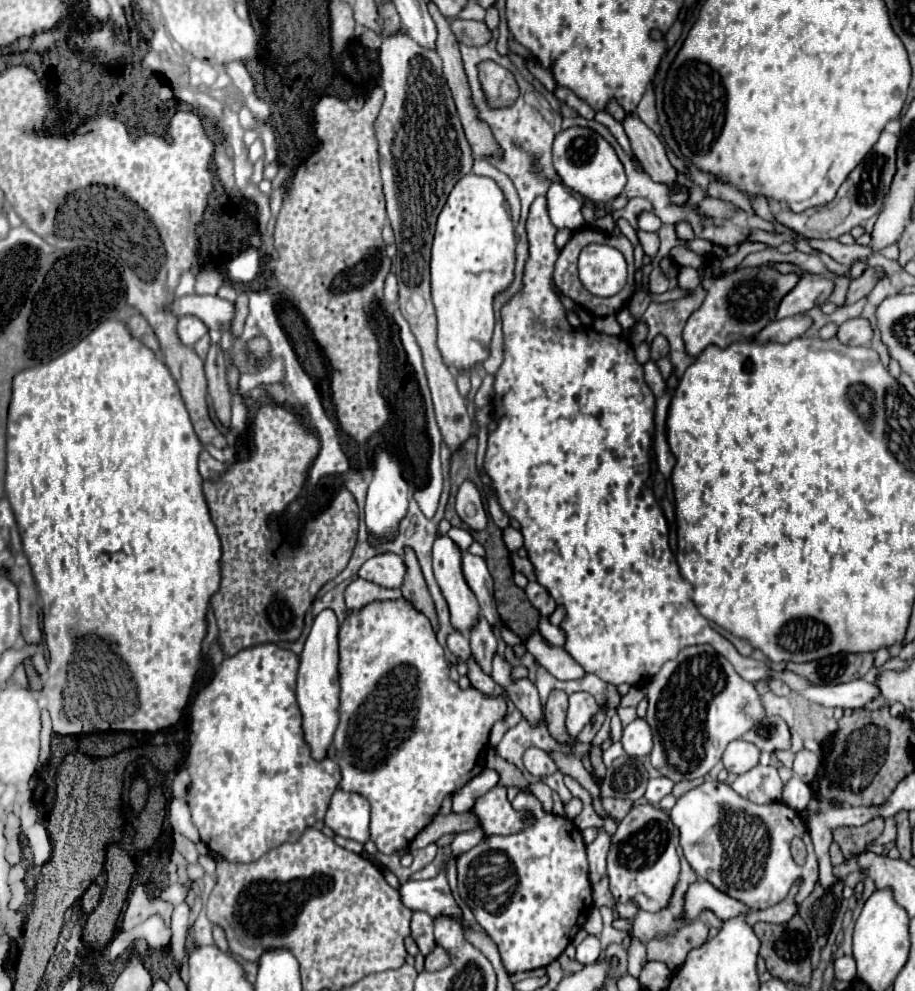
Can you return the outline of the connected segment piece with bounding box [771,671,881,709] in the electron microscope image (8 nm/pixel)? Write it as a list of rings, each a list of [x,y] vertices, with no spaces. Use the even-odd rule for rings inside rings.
[[[789,671],[771,673],[773,677],[785,681],[793,691],[801,693],[805,699],[825,705],[825,707],[841,707],[841,709],[859,709],[869,701],[879,699],[879,687],[875,683],[867,683],[865,679],[855,679],[843,685],[811,685],[807,679],[801,679]]]

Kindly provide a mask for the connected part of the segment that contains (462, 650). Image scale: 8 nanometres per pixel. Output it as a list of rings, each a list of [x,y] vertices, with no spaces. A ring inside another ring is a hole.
[[[453,631],[453,633],[447,637],[447,647],[449,647],[459,659],[463,659],[463,661],[467,661],[469,655],[471,655],[469,639],[467,639],[463,633],[459,633],[459,631]]]

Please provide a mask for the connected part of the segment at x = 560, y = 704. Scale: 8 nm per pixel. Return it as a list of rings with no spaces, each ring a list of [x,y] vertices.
[[[551,691],[547,703],[545,703],[545,717],[547,717],[547,729],[559,743],[567,743],[567,731],[565,731],[565,691]]]

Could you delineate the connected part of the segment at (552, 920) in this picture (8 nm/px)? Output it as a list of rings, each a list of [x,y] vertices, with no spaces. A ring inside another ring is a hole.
[[[519,793],[513,799],[513,807],[533,813],[533,827],[527,827],[517,835],[485,837],[471,851],[457,857],[459,897],[473,911],[477,923],[495,941],[507,973],[547,967],[565,951],[593,909],[585,843],[575,823],[561,815],[547,813],[541,801],[531,793]]]

